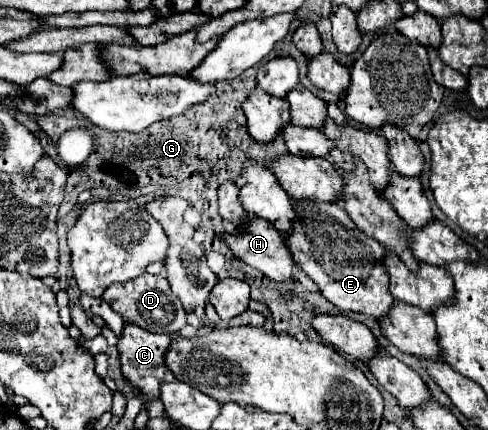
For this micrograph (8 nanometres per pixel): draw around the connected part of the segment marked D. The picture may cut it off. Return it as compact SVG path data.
M143 273L123 285L115 285L109 287L103 293L103 301L107 301L113 311L117 311L125 323L133 323L137 327L143 327L147 331L153 333L165 333L165 335L173 335L177 333L185 321L187 321L187 313L183 311L183 305L179 303L179 297L171 291L169 281L163 275L149 275Z

